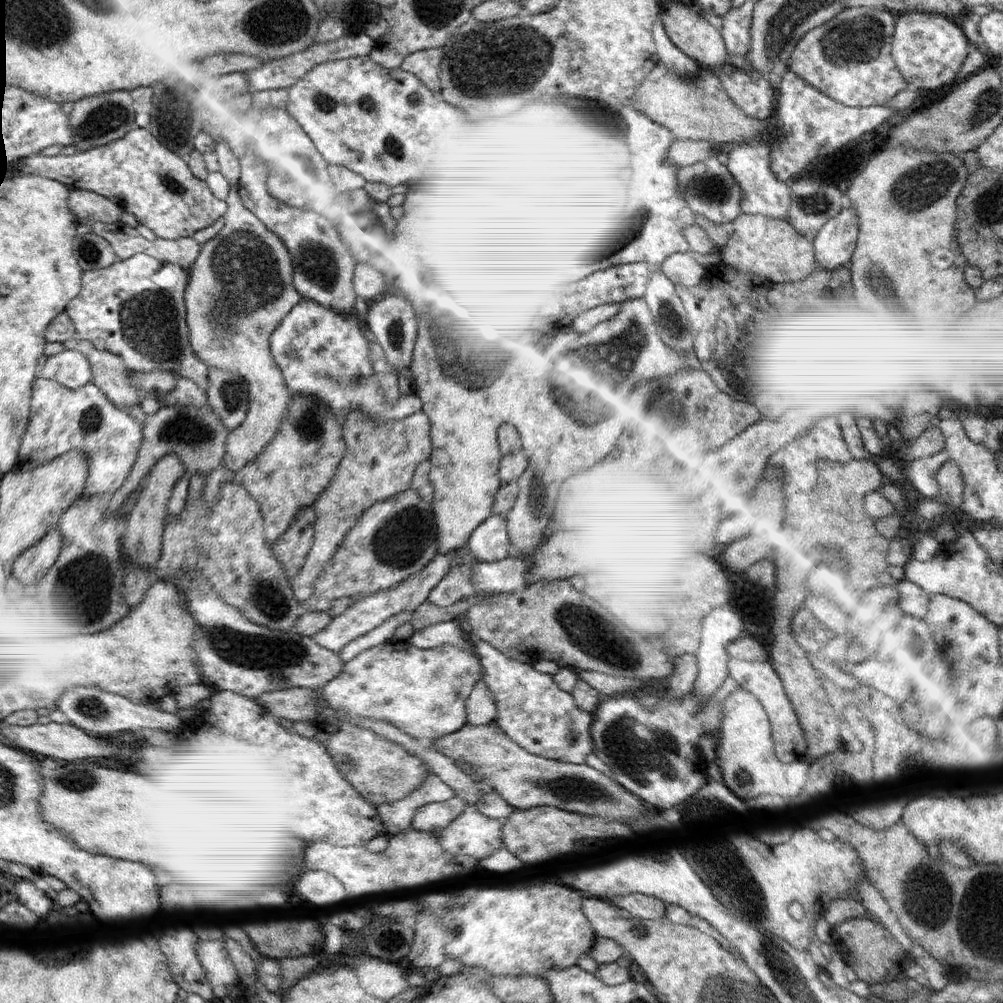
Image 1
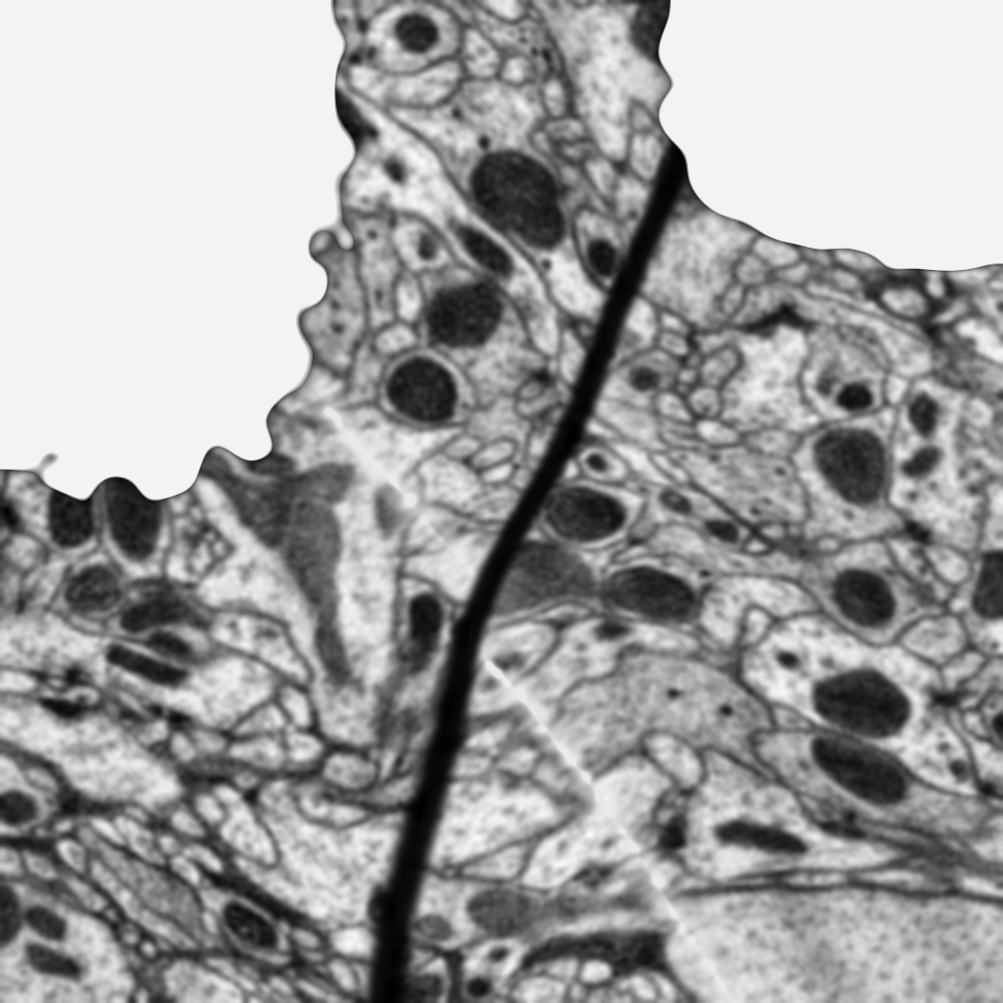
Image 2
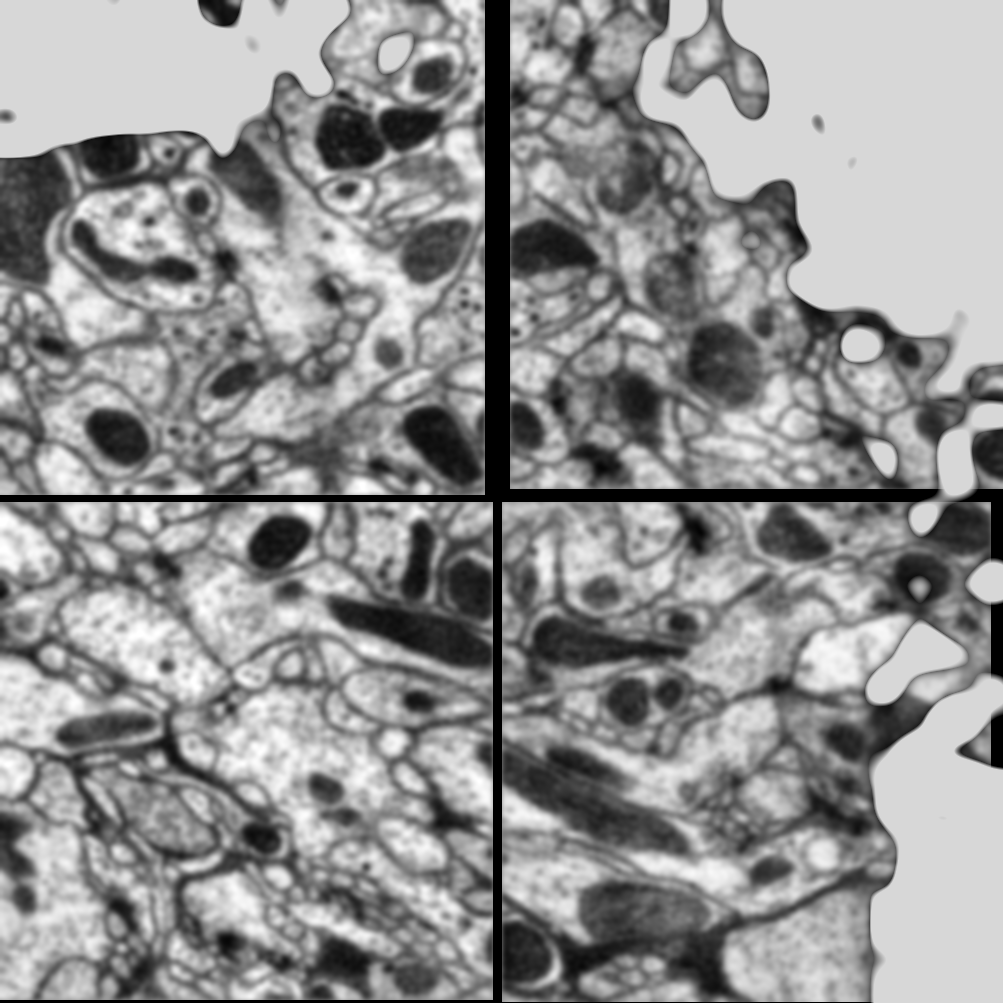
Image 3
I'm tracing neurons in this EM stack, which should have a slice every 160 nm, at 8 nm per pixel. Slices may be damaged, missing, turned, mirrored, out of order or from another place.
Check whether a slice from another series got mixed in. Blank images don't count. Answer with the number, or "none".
none

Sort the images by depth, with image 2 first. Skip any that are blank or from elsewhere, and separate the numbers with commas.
2, 3, 1

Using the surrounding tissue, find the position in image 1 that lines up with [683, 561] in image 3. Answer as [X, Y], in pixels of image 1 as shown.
[827, 773]

